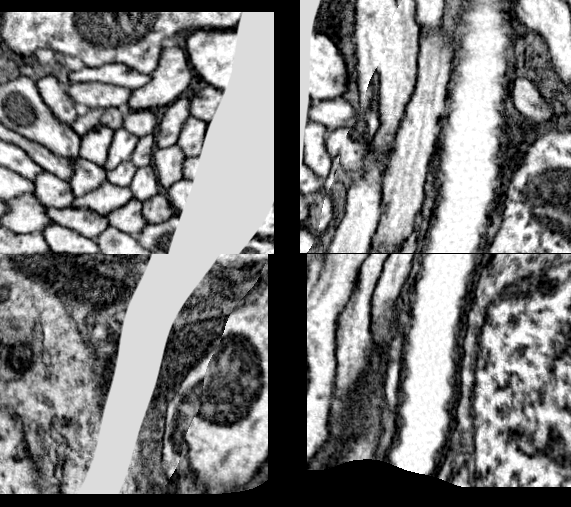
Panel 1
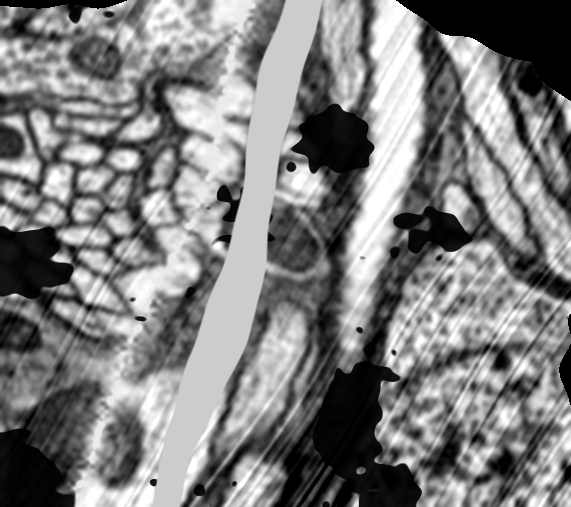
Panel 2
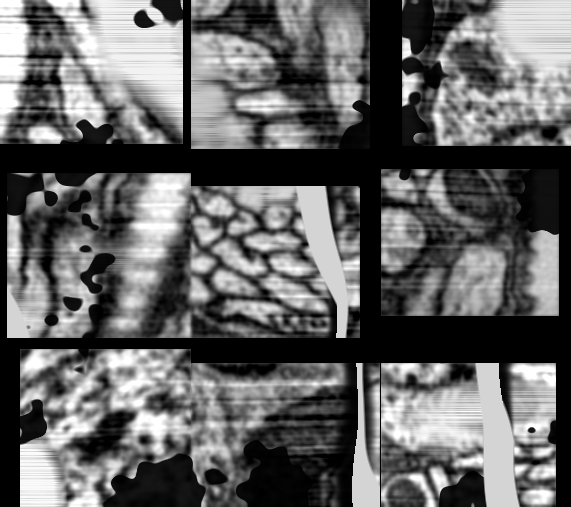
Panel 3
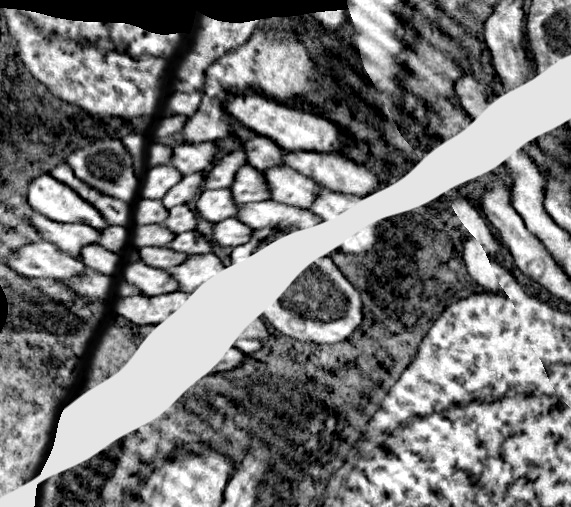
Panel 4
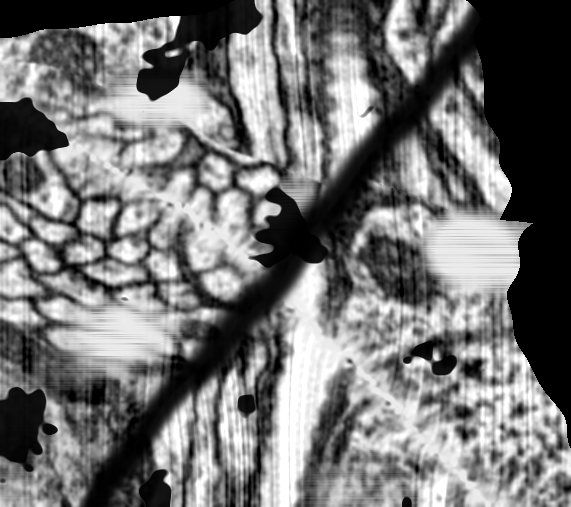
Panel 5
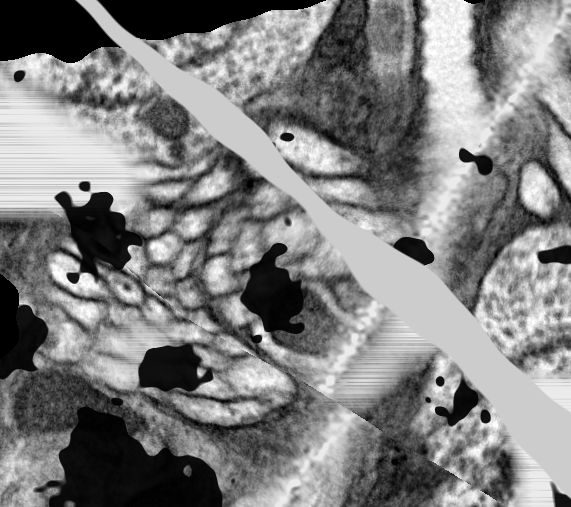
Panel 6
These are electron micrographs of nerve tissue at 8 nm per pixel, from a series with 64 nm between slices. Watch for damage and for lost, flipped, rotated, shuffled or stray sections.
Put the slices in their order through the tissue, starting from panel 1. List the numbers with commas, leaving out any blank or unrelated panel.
1, 5, 3, 2, 6, 4

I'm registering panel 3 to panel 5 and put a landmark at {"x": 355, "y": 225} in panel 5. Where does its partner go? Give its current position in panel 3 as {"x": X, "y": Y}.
{"x": 447, "y": 28}

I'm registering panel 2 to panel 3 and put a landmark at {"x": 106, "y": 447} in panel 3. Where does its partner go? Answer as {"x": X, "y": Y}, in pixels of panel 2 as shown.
{"x": 450, "y": 468}

